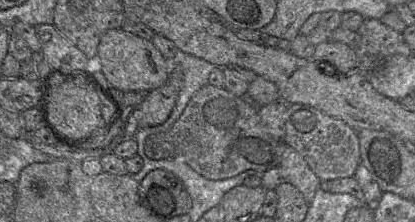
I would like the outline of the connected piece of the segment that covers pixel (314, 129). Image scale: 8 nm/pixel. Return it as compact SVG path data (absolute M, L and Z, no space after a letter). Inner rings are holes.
M288 104L284 114L283 142L298 152L310 169L323 181L353 177L361 163L358 132L344 121L303 104Z

